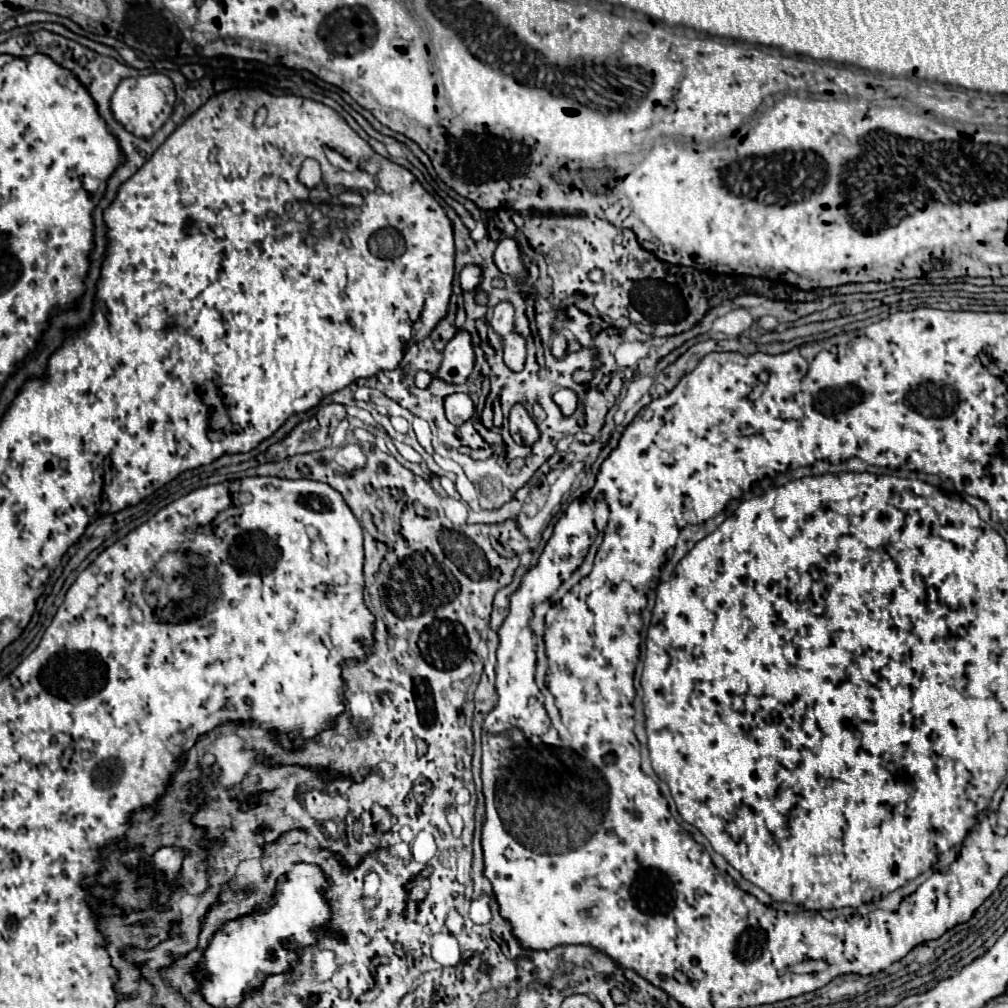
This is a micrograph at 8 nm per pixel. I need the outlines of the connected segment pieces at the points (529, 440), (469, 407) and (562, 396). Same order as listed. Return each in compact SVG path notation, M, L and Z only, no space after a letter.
M522 405L522 409L514 407L510 411L510 433L512 433L512 439L520 445L532 445L540 437L538 427L532 421L532 417L528 415L524 405Z
M452 393L444 397L444 409L446 409L446 419L452 425L462 425L474 413L472 399L466 393Z
M559 388L553 394L553 400L560 407L560 410L565 416L572 415L576 410L578 402L577 395L568 388Z

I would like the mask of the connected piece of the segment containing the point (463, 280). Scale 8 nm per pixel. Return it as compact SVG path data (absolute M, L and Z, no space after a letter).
M466 265L462 271L460 271L460 287L462 291L476 291L480 287L480 281L482 281L482 269L478 265Z

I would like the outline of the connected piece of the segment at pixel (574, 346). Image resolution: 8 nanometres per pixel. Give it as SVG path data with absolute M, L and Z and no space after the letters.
M556 335L556 337L554 337L554 343L552 343L552 347L550 347L550 353L560 359L560 357L566 357L568 351L572 353L572 351L578 351L578 349L580 349L580 343L578 343L578 341L568 343L564 335Z

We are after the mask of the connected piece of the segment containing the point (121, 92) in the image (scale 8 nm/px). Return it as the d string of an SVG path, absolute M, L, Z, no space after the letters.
M162 73L128 77L120 81L116 93L112 95L112 113L136 137L150 137L172 115L174 101L176 101L176 91L174 91L174 83L170 77Z

